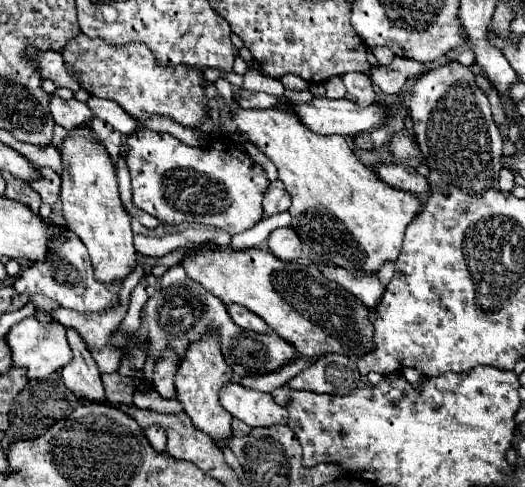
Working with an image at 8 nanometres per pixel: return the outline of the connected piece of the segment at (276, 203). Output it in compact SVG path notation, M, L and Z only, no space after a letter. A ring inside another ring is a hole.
M270 181L266 193L264 193L264 213L274 215L280 211L288 211L290 207L290 195L284 189L282 181Z

